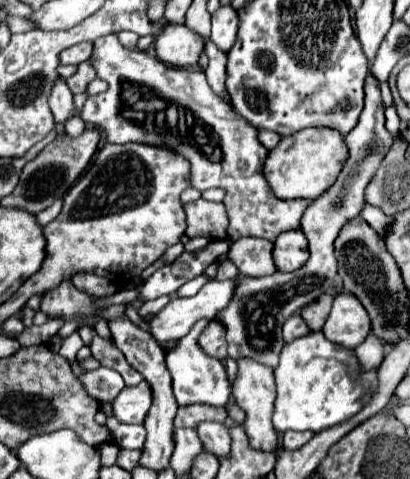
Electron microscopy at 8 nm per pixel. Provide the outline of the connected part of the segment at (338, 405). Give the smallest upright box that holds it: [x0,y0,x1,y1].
[272,331,376,431]

